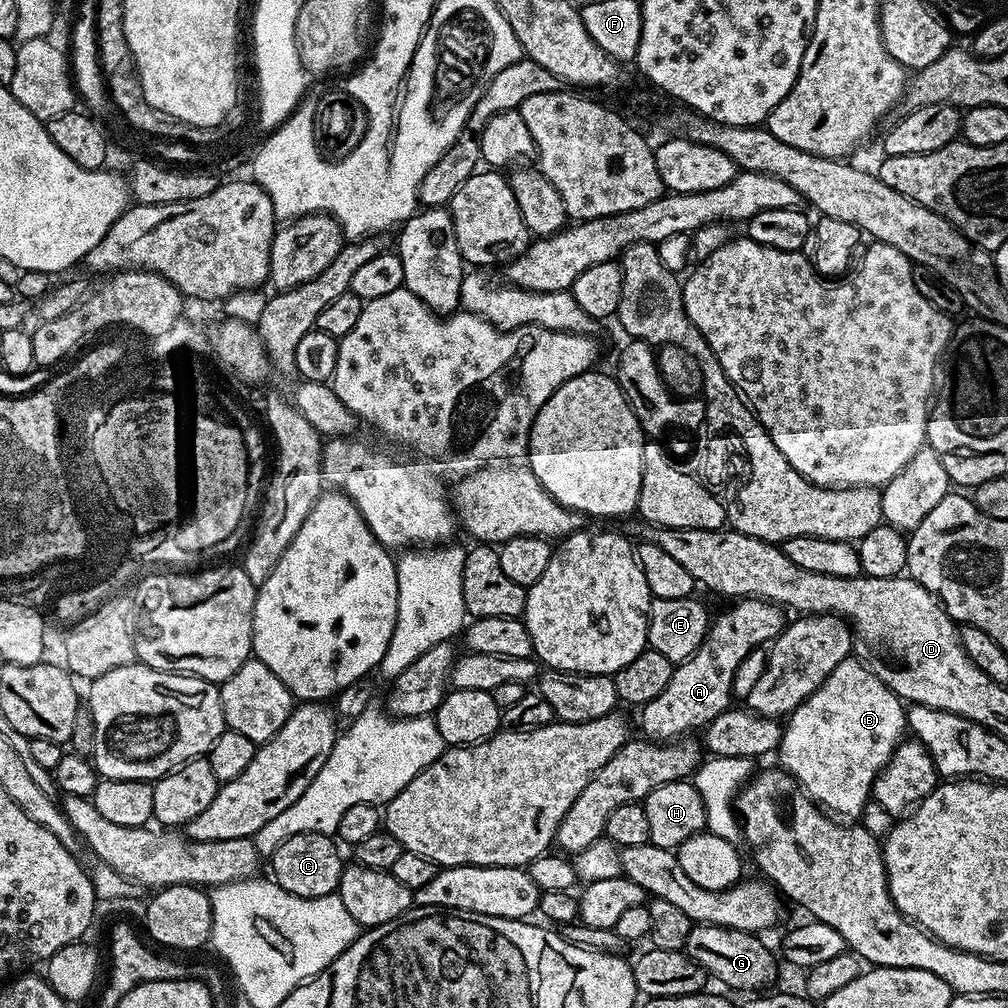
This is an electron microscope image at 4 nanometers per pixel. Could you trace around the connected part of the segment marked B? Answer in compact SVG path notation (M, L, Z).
M856 659L838 662L838 666L830 670L826 682L822 682L814 694L810 694L803 704L791 712L780 735L778 749L779 767L789 772L804 793L825 813L836 818L856 818L861 815L871 797L872 784L886 762L890 762L896 753L896 747L905 739L908 726L905 701L896 696L886 682L882 682L882 678L878 678L878 674L874 674L867 663L864 665Z

